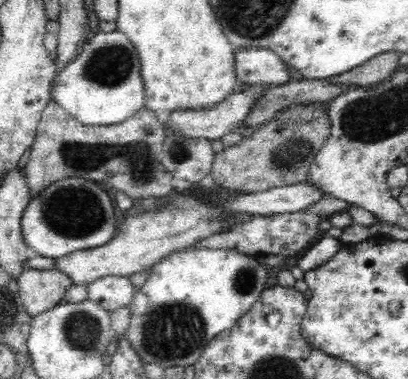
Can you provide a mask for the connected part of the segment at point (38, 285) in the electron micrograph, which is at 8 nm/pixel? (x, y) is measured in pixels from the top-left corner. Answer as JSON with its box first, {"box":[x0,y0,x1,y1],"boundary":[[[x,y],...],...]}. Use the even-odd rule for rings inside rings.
{"box":[18,268,71,317],"boundary":[[[26,268],[18,276],[19,293],[32,317],[59,305],[71,285],[69,275],[55,268],[49,271]]]}

